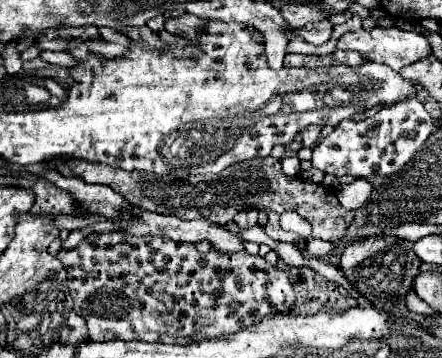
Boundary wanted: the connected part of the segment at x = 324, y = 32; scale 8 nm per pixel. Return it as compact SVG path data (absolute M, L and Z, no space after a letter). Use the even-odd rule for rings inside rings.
M323 19L319 23L309 23L305 25L303 29L295 29L295 35L303 35L303 39L307 43L313 43L313 45L323 45L325 41L329 41L331 33L333 33L333 23L329 19Z

